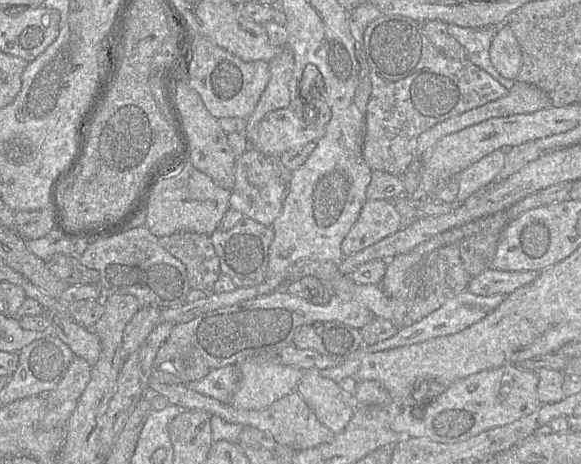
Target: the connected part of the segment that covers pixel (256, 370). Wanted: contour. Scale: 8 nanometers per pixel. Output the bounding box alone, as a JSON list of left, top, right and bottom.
[230,361,304,410]

